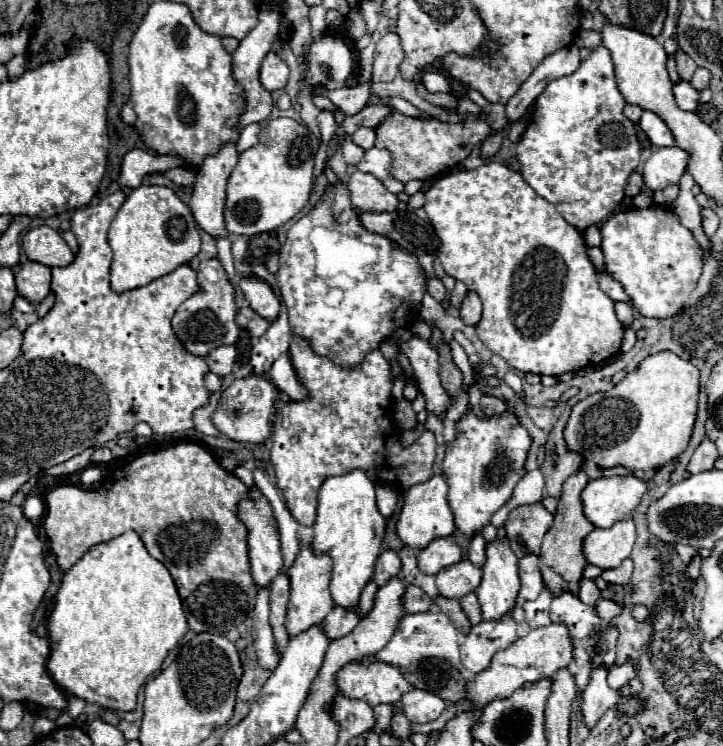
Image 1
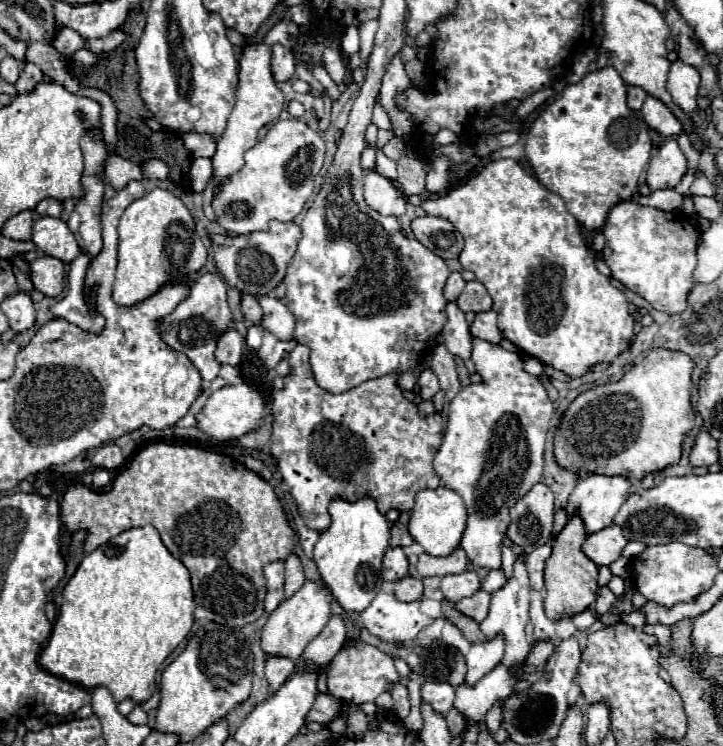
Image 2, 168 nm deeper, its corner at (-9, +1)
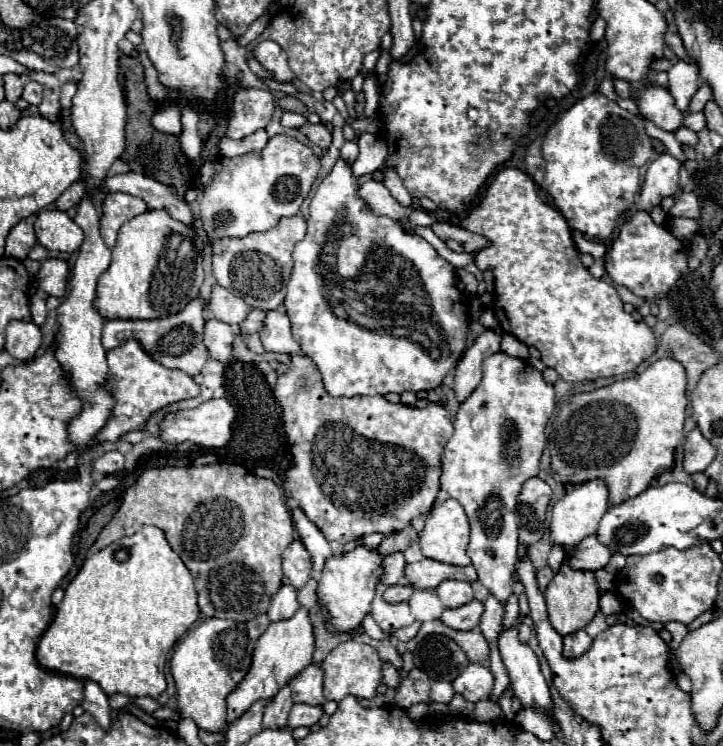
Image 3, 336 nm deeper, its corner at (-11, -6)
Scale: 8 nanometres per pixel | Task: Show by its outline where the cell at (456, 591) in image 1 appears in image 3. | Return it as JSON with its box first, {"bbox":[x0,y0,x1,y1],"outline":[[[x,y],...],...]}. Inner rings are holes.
{"bbox":[435,579,473,609],"outline":[[[449,579],[449,581],[439,583],[439,587],[435,591],[437,591],[443,607],[447,607],[447,609],[461,607],[473,599],[473,589],[471,589],[471,583],[467,583],[467,581]]]}

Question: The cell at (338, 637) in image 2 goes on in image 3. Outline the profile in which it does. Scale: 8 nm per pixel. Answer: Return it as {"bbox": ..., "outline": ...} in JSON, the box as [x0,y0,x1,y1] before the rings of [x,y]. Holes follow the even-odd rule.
{"bbox":[289,665,323,705],"outline":[[[309,665],[289,683],[293,691],[293,703],[323,705],[323,671],[319,665]]]}

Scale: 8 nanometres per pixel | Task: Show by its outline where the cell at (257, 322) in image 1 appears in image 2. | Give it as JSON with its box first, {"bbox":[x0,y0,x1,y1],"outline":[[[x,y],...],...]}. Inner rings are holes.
{"bbox":[241,296,263,324],"outline":[[[245,296],[245,298],[241,300],[241,310],[243,310],[243,314],[245,314],[245,318],[247,318],[249,322],[261,324],[261,320],[263,320],[263,310],[261,310],[261,306],[259,306],[259,302],[257,302],[255,296]]]}

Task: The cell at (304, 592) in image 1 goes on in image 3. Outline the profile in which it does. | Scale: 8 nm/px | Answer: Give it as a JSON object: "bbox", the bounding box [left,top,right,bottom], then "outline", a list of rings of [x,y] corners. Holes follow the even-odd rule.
{"bbox":[227,609,315,723],"outline":[[[299,609],[291,619],[271,623],[255,645],[253,661],[247,675],[237,685],[237,689],[231,691],[227,697],[227,723],[233,723],[237,717],[241,717],[255,701],[277,695],[283,685],[287,685],[311,663],[313,651],[315,651],[315,639],[307,609]]]}

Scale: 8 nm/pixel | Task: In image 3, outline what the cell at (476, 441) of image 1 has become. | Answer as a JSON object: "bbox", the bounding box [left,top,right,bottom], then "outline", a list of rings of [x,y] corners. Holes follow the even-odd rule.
{"bbox":[441,351,555,605],"outline":[[[503,351],[493,353],[483,361],[483,379],[479,387],[459,407],[453,421],[455,433],[449,439],[443,453],[441,489],[463,505],[471,523],[471,541],[467,547],[467,555],[479,573],[479,581],[503,605],[511,597],[517,547],[519,547],[517,523],[515,523],[517,495],[521,491],[521,485],[527,479],[535,477],[539,471],[539,459],[545,447],[545,425],[553,409],[555,409],[555,391],[553,385],[543,379],[541,371],[531,367],[525,359],[509,357]]]}

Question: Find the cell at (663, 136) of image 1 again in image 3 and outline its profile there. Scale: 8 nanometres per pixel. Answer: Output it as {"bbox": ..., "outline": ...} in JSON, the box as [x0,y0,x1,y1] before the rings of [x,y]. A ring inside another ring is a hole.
{"bbox":[637,85,683,131],"outline":[[[641,85],[637,91],[639,111],[657,127],[665,131],[677,131],[683,125],[683,113],[675,107],[669,89],[659,85]]]}

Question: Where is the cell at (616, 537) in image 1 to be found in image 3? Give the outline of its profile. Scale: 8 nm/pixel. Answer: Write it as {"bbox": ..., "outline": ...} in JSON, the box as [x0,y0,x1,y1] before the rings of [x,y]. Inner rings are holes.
{"bbox":[567,535,611,571],"outline":[[[589,535],[581,543],[571,547],[567,561],[569,561],[571,569],[597,571],[607,565],[609,557],[611,557],[611,551],[607,551],[607,547],[603,547],[603,543],[599,543],[599,539],[595,535]]]}

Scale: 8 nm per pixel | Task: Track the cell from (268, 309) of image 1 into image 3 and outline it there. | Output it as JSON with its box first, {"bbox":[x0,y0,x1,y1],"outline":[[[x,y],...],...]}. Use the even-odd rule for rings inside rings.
{"bbox":[259,311,301,355],"outline":[[[269,311],[267,323],[265,323],[263,331],[259,333],[259,337],[261,337],[265,351],[289,353],[289,355],[297,355],[301,351],[299,343],[291,335],[291,321],[285,313]]]}

